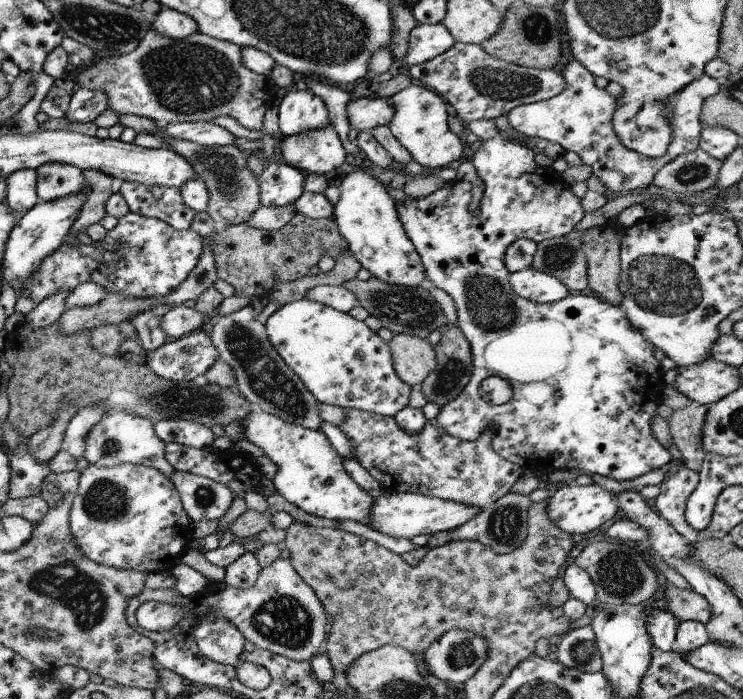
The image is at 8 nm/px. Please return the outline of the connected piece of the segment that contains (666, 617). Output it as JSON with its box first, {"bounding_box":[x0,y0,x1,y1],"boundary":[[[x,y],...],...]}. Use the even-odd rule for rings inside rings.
{"bounding_box":[645,609,679,652],"boundary":[[[663,609],[651,610],[651,614],[645,622],[645,630],[651,638],[652,646],[661,652],[674,651],[675,632],[677,632],[677,624],[679,623]]]}

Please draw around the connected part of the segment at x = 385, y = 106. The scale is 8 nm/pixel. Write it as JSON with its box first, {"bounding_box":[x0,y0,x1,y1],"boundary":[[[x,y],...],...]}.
{"bounding_box":[346,97,393,131],"boundary":[[[360,97],[350,99],[346,106],[347,122],[356,131],[370,130],[388,125],[393,116],[393,106],[383,98]]]}

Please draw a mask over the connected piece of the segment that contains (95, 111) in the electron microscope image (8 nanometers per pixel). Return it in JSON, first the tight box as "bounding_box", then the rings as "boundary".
{"bounding_box":[63,88,107,123],"boundary":[[[80,88],[75,92],[70,92],[69,103],[63,119],[69,123],[91,122],[106,107],[107,98],[105,98],[105,94],[101,90],[97,92],[97,90]]]}

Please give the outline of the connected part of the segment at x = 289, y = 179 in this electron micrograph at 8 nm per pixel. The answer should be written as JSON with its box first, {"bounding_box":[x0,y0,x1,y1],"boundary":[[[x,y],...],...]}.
{"bounding_box":[257,160,304,207],"boundary":[[[271,160],[257,176],[259,202],[266,207],[293,204],[303,192],[304,175],[295,167]]]}

